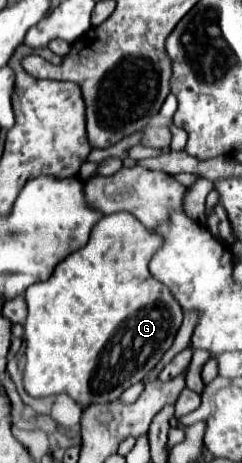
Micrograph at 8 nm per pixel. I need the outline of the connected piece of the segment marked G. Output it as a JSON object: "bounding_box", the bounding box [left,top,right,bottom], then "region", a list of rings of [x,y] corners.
{"bounding_box":[23,214,183,408],"region":[[[109,214],[93,226],[91,238],[81,250],[59,262],[47,282],[27,288],[29,316],[23,326],[27,344],[23,384],[31,396],[41,398],[65,392],[83,408],[95,402],[113,402],[157,366],[173,344],[183,320],[179,302],[175,302],[173,294],[159,280],[151,278],[147,268],[161,244],[163,238],[145,228],[133,214]]]}

